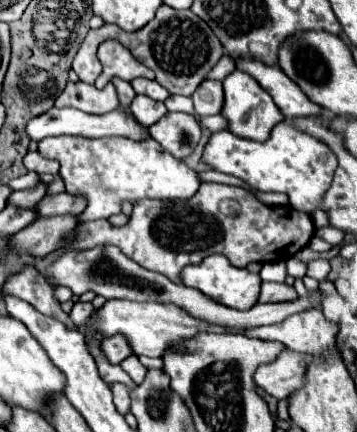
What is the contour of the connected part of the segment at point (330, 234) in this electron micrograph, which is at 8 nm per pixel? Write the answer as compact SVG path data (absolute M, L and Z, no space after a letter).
M323 227L323 229L317 229L315 235L323 237L323 239L325 239L329 245L333 245L333 247L337 247L337 245L341 243L341 231L335 229L335 227Z

